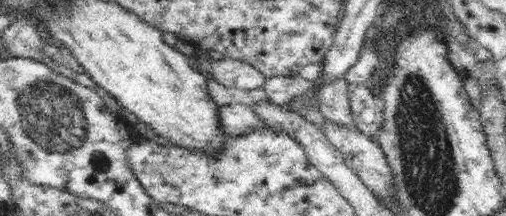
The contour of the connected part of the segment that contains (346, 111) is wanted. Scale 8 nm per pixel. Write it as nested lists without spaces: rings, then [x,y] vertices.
[[[345,78],[331,82],[322,91],[320,110],[327,121],[335,124],[335,127],[357,128],[348,92],[348,81]]]

